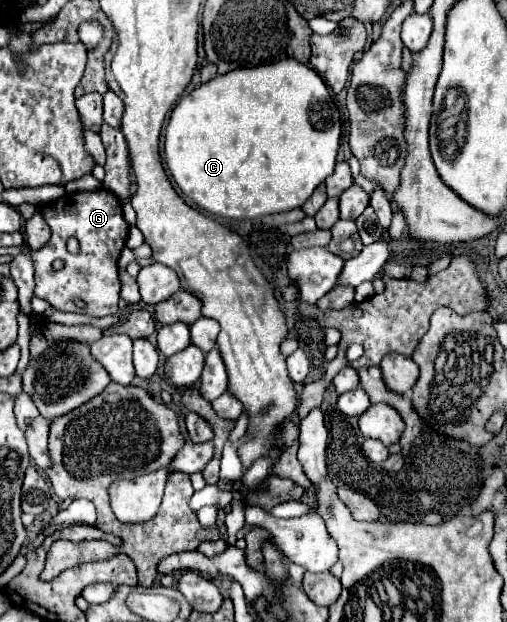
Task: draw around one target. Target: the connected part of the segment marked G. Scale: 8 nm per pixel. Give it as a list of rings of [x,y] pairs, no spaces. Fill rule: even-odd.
[[[85,191],[65,195],[49,205],[39,207],[39,213],[51,227],[51,239],[39,251],[31,251],[31,261],[35,265],[35,295],[51,303],[51,307],[59,311],[75,311],[87,313],[91,317],[107,317],[117,313],[119,303],[119,273],[117,273],[117,259],[125,245],[129,225],[123,219],[119,199],[107,191]],[[77,237],[81,251],[79,255],[71,255],[67,251],[67,241]],[[61,259],[65,267],[61,271],[53,271],[51,263]],[[73,299],[81,299],[85,303],[83,309],[73,305]]]

